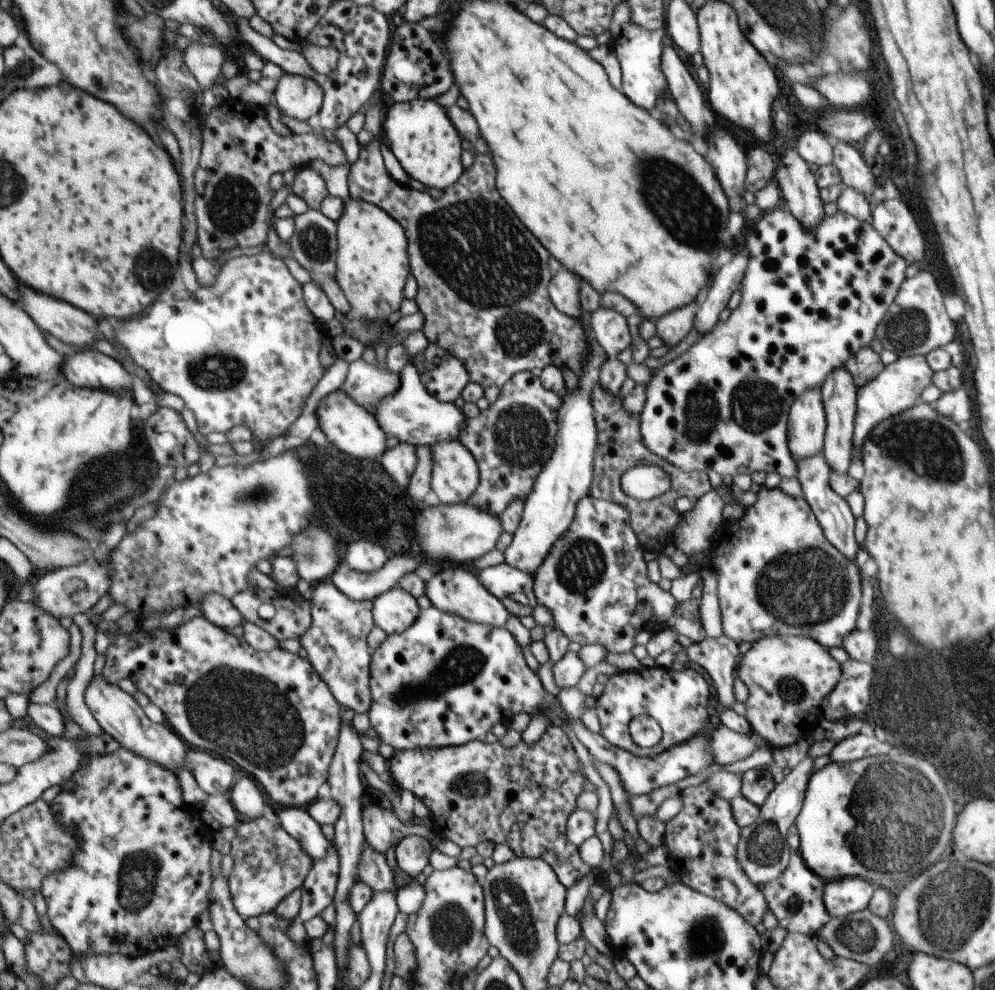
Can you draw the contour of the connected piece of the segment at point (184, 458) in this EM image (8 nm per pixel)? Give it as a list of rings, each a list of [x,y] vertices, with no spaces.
[[[161,407],[145,420],[145,435],[159,466],[187,468],[201,458],[200,442],[187,428],[183,416],[171,407]]]

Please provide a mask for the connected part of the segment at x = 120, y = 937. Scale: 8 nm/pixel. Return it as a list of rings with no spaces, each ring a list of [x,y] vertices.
[[[123,746],[112,753],[92,754],[88,758],[88,763],[82,764],[82,767],[73,775],[72,780],[76,784],[75,789],[62,789],[51,803],[58,821],[66,829],[74,831],[79,845],[79,848],[76,848],[74,852],[72,863],[68,867],[52,872],[43,879],[41,889],[48,902],[47,914],[53,928],[59,929],[77,955],[125,955],[136,959],[170,945],[179,944],[182,936],[190,928],[196,926],[199,916],[205,910],[209,910],[212,902],[210,896],[212,895],[214,878],[211,876],[211,854],[213,854],[214,830],[201,820],[198,809],[193,809],[183,800],[181,782],[179,782],[174,770],[157,764],[157,762]]]

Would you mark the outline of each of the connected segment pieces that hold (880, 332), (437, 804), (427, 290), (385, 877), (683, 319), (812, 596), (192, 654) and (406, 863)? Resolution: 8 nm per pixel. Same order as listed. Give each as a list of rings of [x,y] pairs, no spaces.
[[[920,270],[913,277],[907,278],[898,288],[892,304],[886,310],[875,332],[882,350],[893,352],[897,358],[913,355],[924,357],[939,346],[951,342],[955,328],[953,328],[953,322],[945,314],[941,292],[935,278],[929,272]]]
[[[548,724],[534,745],[526,745],[521,741],[517,746],[506,749],[501,746],[498,741],[488,744],[478,740],[472,740],[469,743],[457,746],[414,748],[404,751],[394,751],[387,761],[389,762],[389,767],[386,775],[389,782],[391,782],[398,791],[407,790],[407,792],[411,792],[414,797],[417,797],[429,809],[434,822],[434,828],[431,831],[437,834],[441,840],[451,840],[451,842],[457,844],[461,849],[463,847],[474,847],[475,844],[479,844],[479,842],[483,842],[483,840],[493,842],[495,845],[505,844],[513,851],[515,857],[526,856],[540,858],[546,861],[546,863],[554,869],[559,881],[561,881],[567,889],[573,887],[575,884],[579,884],[579,880],[583,879],[590,872],[591,867],[587,866],[587,864],[581,860],[578,847],[571,844],[567,838],[567,820],[569,820],[569,816],[576,810],[577,792],[581,792],[581,770],[577,770],[575,752],[573,752],[573,748],[571,748],[571,744],[569,744],[569,740],[567,740],[567,736],[565,736],[565,732],[561,730],[561,727],[555,724]]]
[[[374,138],[371,140],[365,148],[357,146],[356,161],[352,166],[352,171],[348,180],[350,198],[356,201],[363,201],[377,208],[383,208],[383,212],[391,216],[395,216],[395,220],[399,224],[403,224],[403,228],[407,228],[407,236],[411,236],[411,272],[415,272],[413,278],[416,280],[418,289],[414,298],[415,304],[419,312],[423,315],[422,333],[426,336],[429,343],[435,343],[440,349],[443,349],[447,354],[455,357],[467,371],[469,381],[478,384],[482,389],[487,387],[497,387],[500,389],[505,386],[511,378],[521,371],[533,370],[533,368],[545,368],[551,365],[557,368],[565,366],[575,374],[576,377],[580,376],[582,372],[583,360],[588,358],[590,354],[590,344],[586,339],[584,328],[582,324],[573,317],[565,316],[562,312],[559,312],[555,308],[555,305],[548,297],[548,285],[551,280],[551,272],[547,268],[547,250],[539,244],[539,240],[519,222],[519,218],[511,212],[511,208],[499,198],[495,186],[493,186],[493,176],[495,176],[495,170],[493,170],[493,164],[491,164],[491,158],[487,154],[477,153],[473,157],[472,164],[465,168],[459,175],[457,182],[451,184],[450,187],[442,190],[440,198],[433,198],[427,191],[416,191],[408,187],[407,185],[401,185],[397,181],[393,180],[385,166],[383,166],[383,160],[381,160],[381,154],[379,154],[379,145],[381,140]]]
[[[367,843],[362,844],[356,875],[358,880],[370,886],[372,891],[390,891],[395,887],[386,856]]]
[[[691,304],[691,308],[679,308],[679,312],[671,311],[655,320],[656,336],[663,345],[677,346],[687,336],[693,326],[693,312],[695,304]]]
[[[759,486],[755,500],[743,509],[742,516],[737,519],[737,534],[731,534],[723,541],[723,546],[735,547],[735,550],[731,550],[729,554],[712,551],[709,561],[710,568],[719,570],[715,573],[716,597],[720,608],[722,634],[727,638],[739,644],[754,643],[770,636],[799,635],[818,641],[823,648],[833,648],[841,646],[843,639],[855,629],[861,598],[858,569],[826,539],[814,511],[802,497],[789,496],[779,487],[770,489]]]
[[[196,616],[178,627],[157,627],[150,632],[139,628],[130,634],[125,633],[117,636],[106,650],[102,674],[109,682],[114,684],[116,681],[125,680],[128,677],[163,712],[171,730],[178,733],[191,747],[209,751],[217,757],[233,760],[237,766],[240,766],[245,772],[249,772],[252,778],[258,780],[271,796],[271,799],[275,800],[280,806],[307,808],[317,799],[319,788],[330,779],[331,760],[335,756],[335,748],[339,744],[340,733],[342,732],[341,711],[343,706],[335,698],[330,686],[322,679],[322,676],[316,671],[314,664],[308,658],[301,658],[298,654],[288,652],[281,647],[268,653],[257,651],[252,648],[244,636],[237,638],[235,634],[231,634],[227,629],[211,622],[207,617]]]
[[[420,835],[403,837],[394,848],[396,866],[411,879],[427,866],[429,854],[431,854],[431,846],[427,844],[427,838]]]

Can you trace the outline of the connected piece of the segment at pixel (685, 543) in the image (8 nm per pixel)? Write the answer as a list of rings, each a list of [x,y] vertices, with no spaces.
[[[712,488],[705,495],[701,495],[693,503],[688,513],[682,514],[682,522],[674,528],[674,545],[685,556],[705,554],[705,550],[712,550],[711,535],[721,518],[724,500]]]

